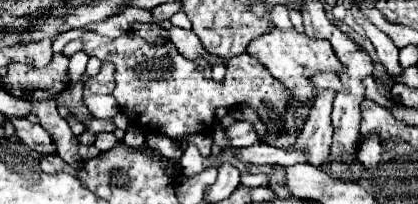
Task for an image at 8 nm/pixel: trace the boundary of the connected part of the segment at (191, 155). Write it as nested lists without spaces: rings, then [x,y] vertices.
[[[188,144],[183,157],[181,157],[181,169],[183,173],[201,173],[205,169],[205,159],[201,157],[201,153],[197,151],[197,147],[193,144]]]

